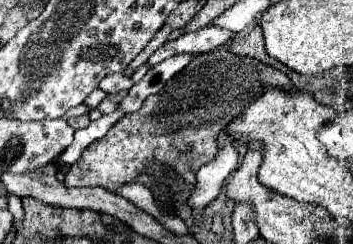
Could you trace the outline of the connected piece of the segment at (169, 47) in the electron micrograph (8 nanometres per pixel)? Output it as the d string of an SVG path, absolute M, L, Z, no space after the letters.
M205 26L205 28L199 28L195 32L187 32L183 36L179 36L177 40L169 40L165 42L159 50L155 50L147 64L149 66L155 66L175 54L181 54L181 52L189 52L189 54L203 54L203 52L211 52L215 50L217 46L229 42L233 38L233 32L227 32L223 28L215 28L215 26Z

